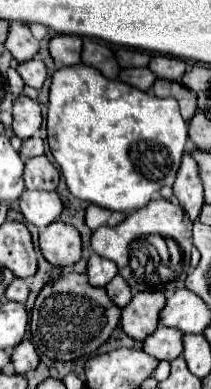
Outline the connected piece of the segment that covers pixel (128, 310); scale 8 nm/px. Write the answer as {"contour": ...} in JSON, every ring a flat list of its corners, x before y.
{"contour":[[161,291,137,293,127,307,121,309,121,327,133,339,149,337,159,325,161,307,165,307,165,295]]}

